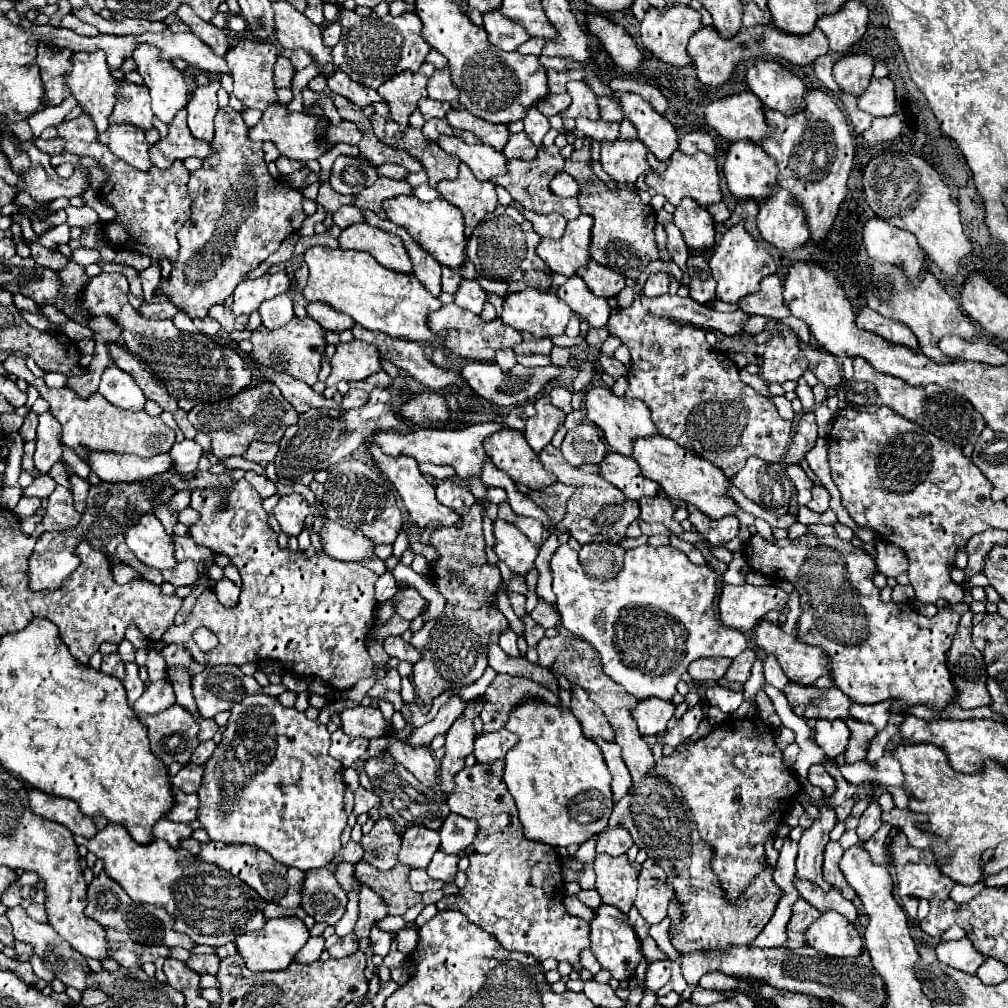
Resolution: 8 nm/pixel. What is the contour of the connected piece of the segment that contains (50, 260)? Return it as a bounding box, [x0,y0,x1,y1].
[29,242,67,270]

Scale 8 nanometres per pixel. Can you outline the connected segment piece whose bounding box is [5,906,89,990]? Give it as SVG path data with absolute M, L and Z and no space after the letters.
M21 906L7 908L5 916L9 918L9 922L11 922L11 926L13 926L13 936L15 936L15 940L17 940L17 942L27 942L27 944L31 944L31 946L35 948L35 952L39 954L41 962L43 962L49 970L53 970L59 980L63 980L67 986L73 986L73 988L77 988L77 990L85 990L85 988L87 988L87 986L85 986L85 974L89 972L89 968L87 968L87 964L85 964L85 958L83 958L81 954L77 954L77 950L73 950L73 948L69 946L69 942L65 942L49 924L39 924L39 922L35 922L33 918L27 916L25 908L21 908Z

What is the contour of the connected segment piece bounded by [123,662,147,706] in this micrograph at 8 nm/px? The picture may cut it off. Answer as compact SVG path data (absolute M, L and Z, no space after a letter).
M135 662L127 664L127 676L123 680L123 686L127 690L127 700L129 700L129 706L135 704L135 700L145 692L147 684L139 678L139 666Z

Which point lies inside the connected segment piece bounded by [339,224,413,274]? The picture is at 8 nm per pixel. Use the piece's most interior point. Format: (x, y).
(388, 249)

